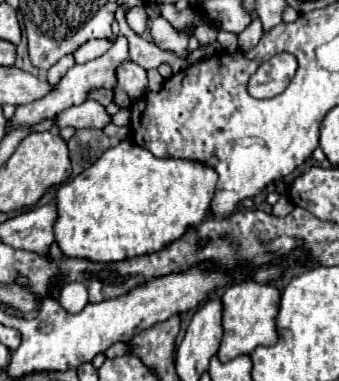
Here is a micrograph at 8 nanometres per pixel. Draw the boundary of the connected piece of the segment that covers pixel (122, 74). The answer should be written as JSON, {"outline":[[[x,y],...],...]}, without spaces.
{"outline":[[[125,61],[123,65],[119,65],[119,69],[115,69],[115,75],[117,87],[123,89],[131,97],[131,101],[139,99],[147,89],[147,71],[133,61]]]}

